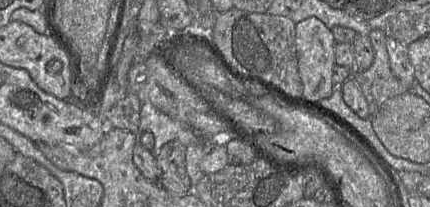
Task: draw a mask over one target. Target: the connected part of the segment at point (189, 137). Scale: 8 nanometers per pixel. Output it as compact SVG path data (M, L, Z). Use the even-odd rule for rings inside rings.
M150 102L141 103L139 132L144 131L150 131L154 136L154 147L151 152L155 157L169 141L178 140L186 147L186 171L194 190L205 175L199 167L205 154L205 140L192 128L161 112Z

